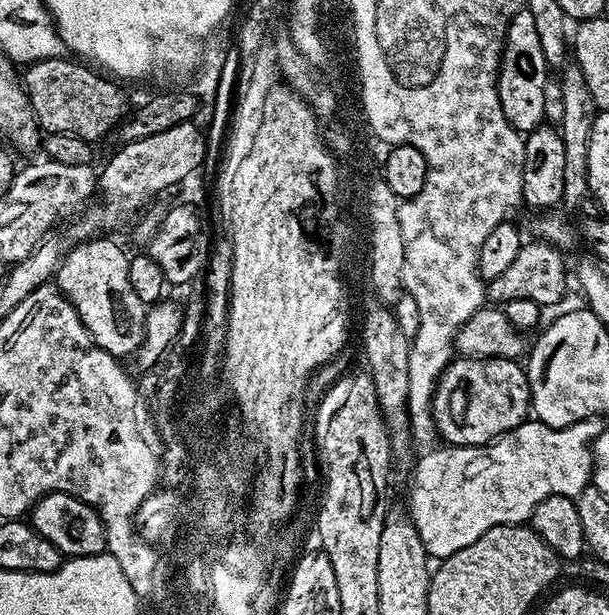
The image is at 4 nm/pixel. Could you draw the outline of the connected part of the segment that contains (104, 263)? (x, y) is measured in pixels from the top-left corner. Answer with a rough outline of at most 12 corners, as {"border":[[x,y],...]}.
{"border":[[108,236],[65,254],[55,285],[106,352],[144,342],[146,303]]}

